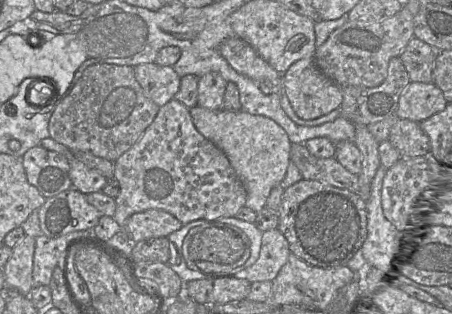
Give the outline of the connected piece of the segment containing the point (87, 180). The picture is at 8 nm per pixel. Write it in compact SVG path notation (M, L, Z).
M50 137L42 139L40 145L66 157L70 165L69 176L73 188L79 190L83 194L102 191L106 184L107 178L98 170L89 168L77 159L74 152L67 146Z

